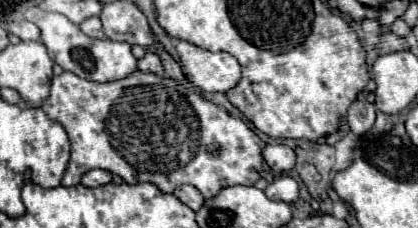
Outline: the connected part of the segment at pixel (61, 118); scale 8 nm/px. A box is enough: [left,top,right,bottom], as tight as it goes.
[41,69,265,199]

